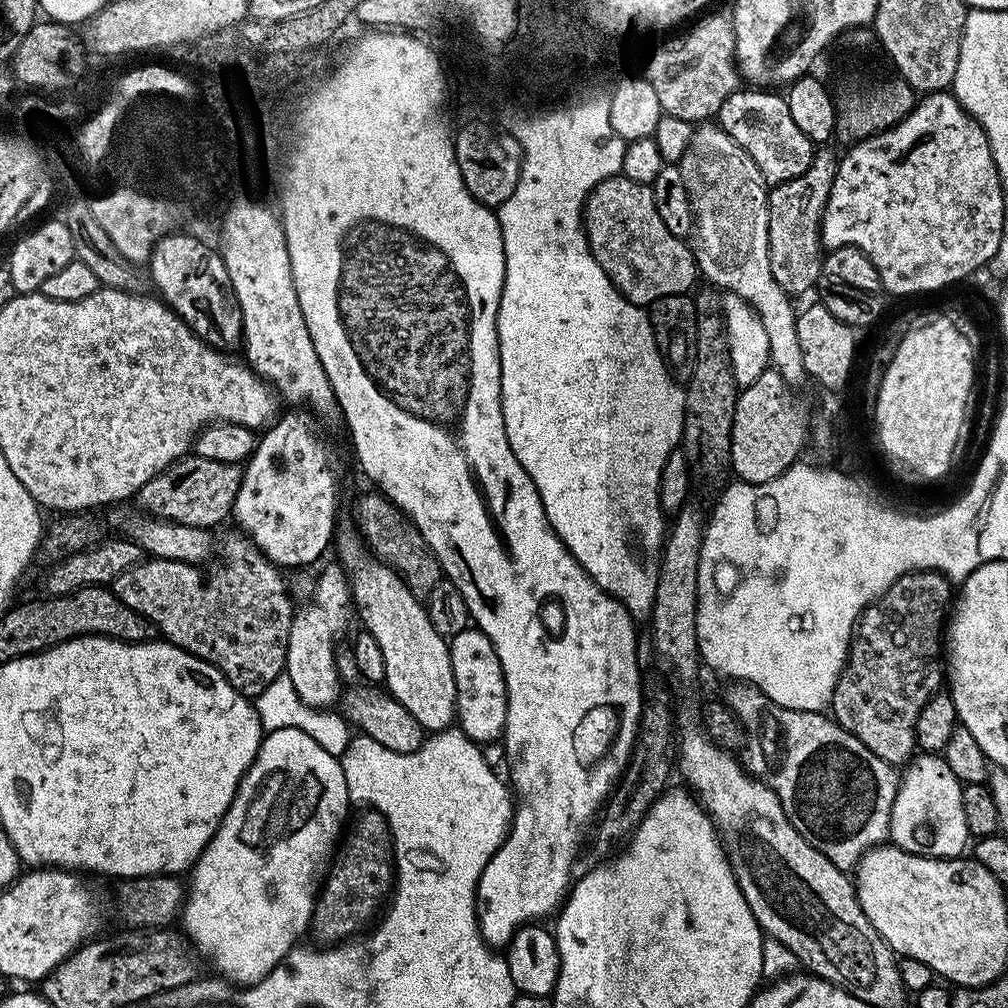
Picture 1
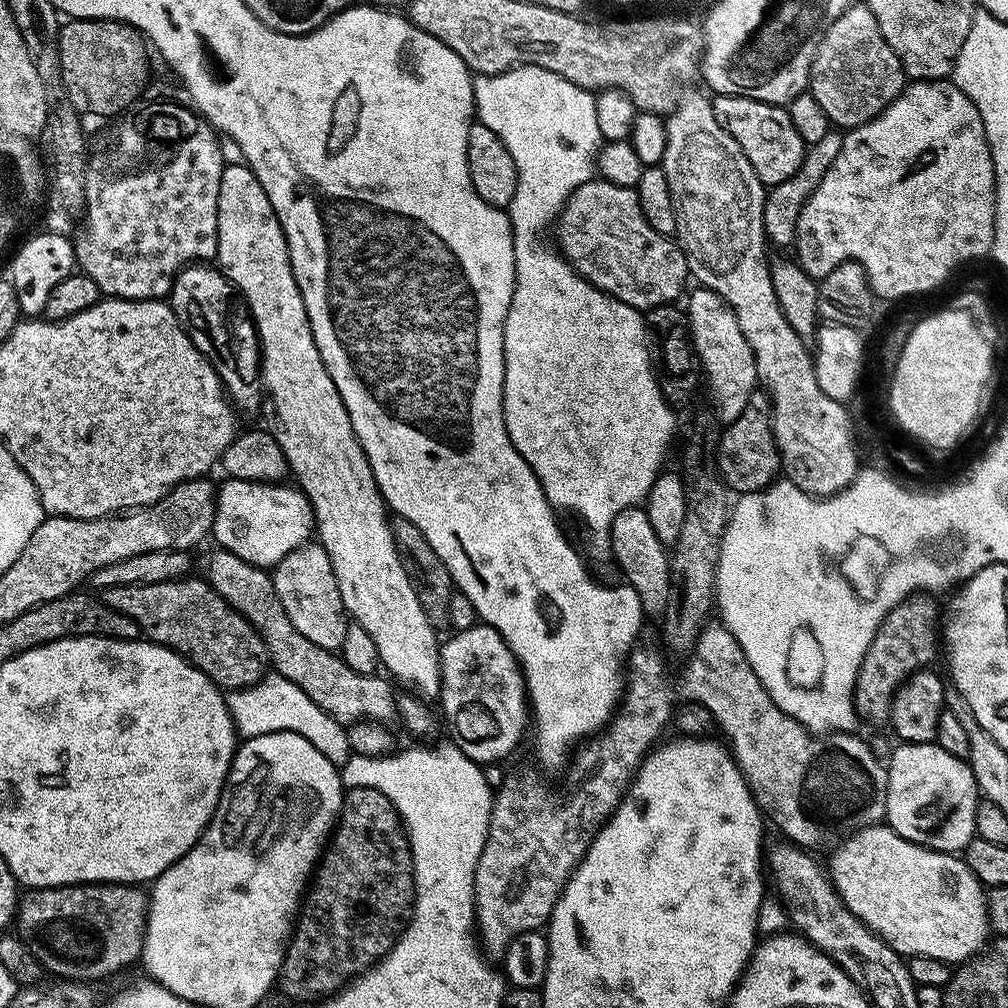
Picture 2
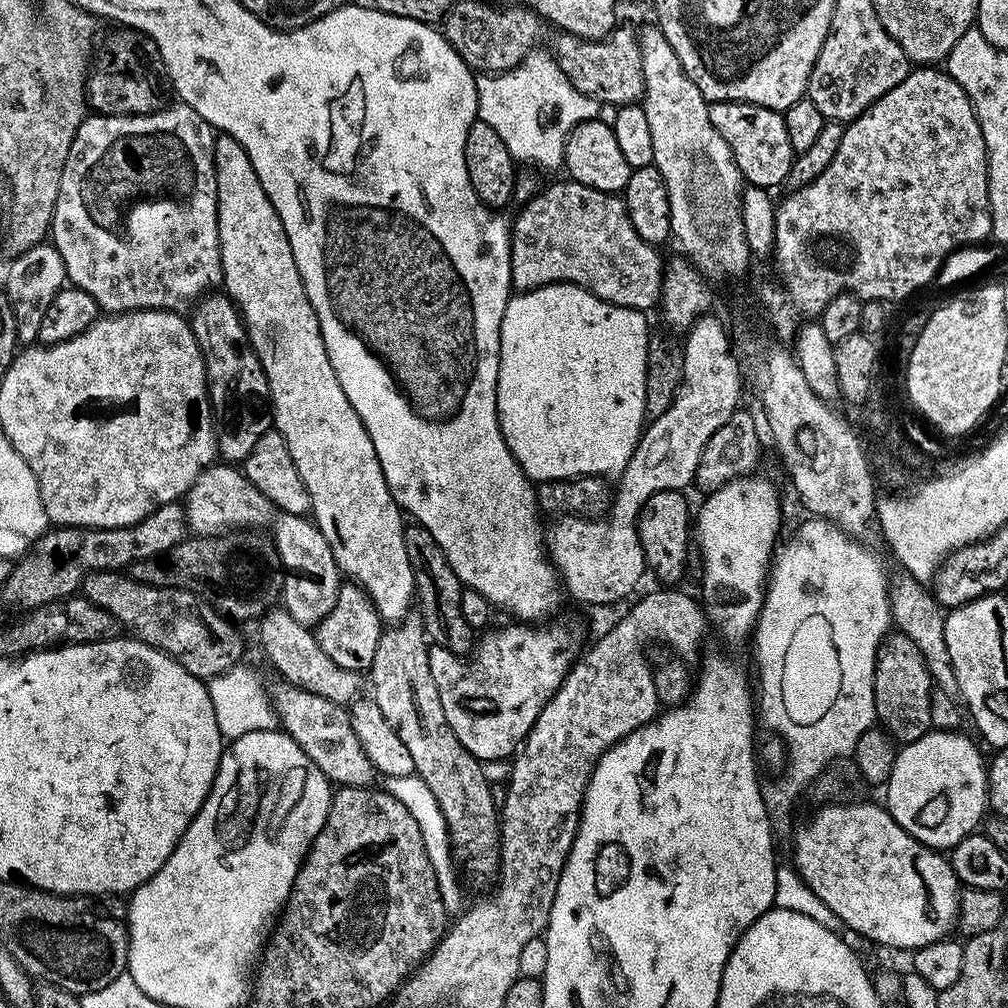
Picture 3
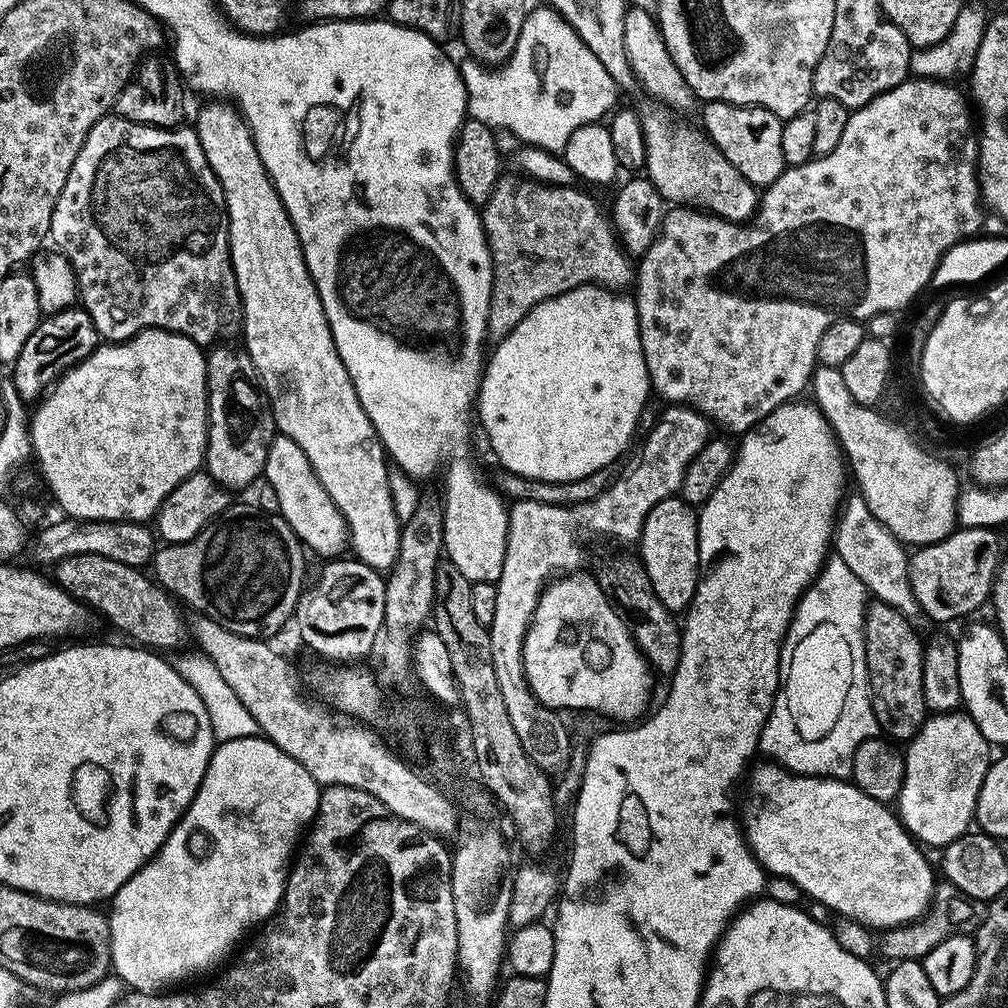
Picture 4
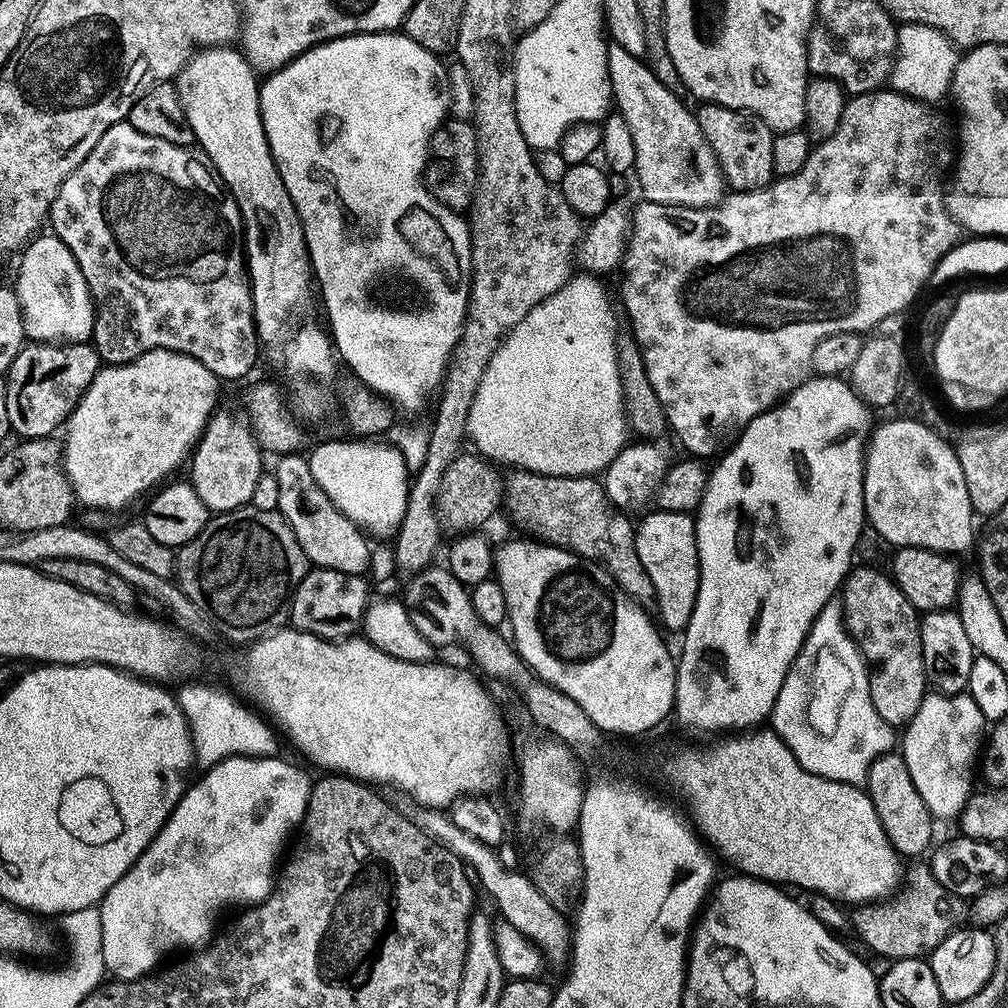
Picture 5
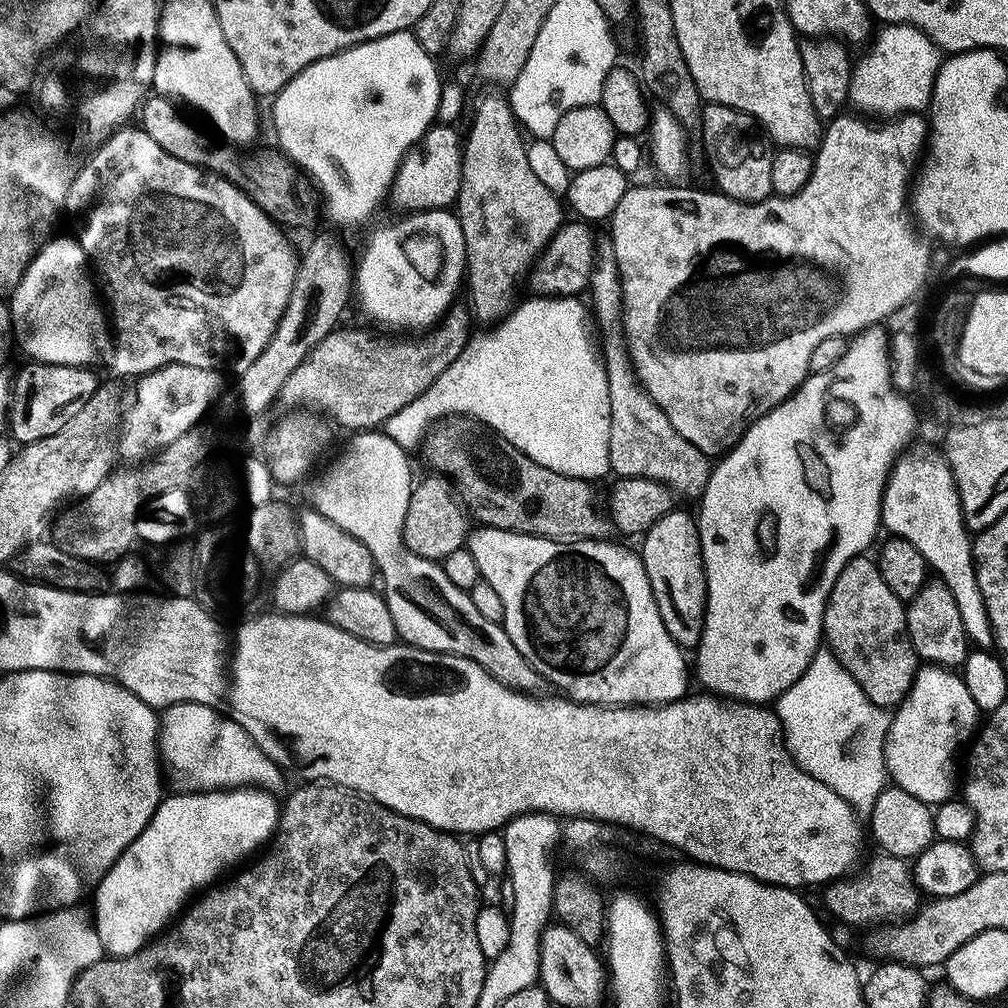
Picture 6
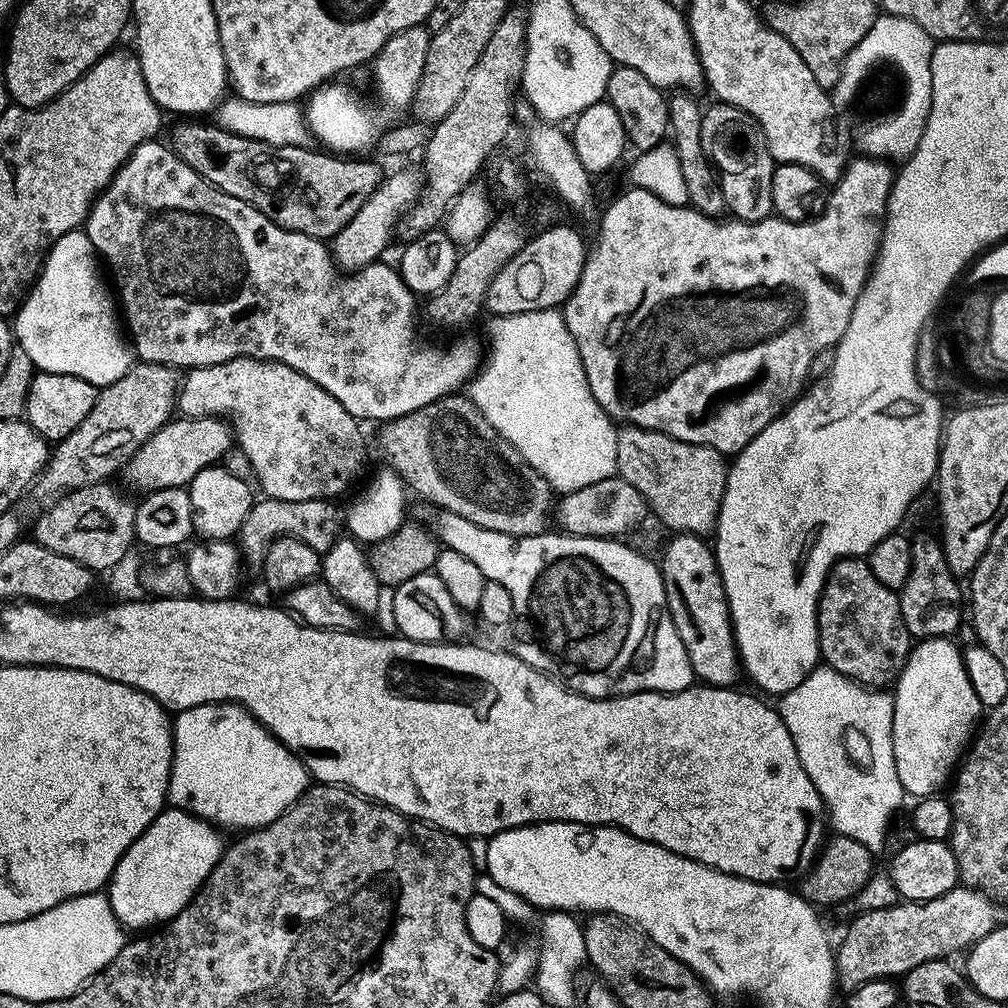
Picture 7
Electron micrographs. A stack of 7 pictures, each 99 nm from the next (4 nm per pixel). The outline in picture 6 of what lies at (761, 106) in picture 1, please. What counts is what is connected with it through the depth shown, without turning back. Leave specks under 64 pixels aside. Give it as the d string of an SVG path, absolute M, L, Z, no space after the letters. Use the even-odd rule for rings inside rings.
M705 103L699 135L704 136L704 152L712 159L715 187L725 196L753 204L773 195L770 170L774 148L750 114L725 104Z

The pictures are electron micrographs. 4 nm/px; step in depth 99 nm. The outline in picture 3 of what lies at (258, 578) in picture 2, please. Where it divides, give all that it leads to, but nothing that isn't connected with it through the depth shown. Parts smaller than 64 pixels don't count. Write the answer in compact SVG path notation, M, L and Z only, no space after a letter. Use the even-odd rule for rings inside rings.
M273 607L264 613L259 624L262 648L285 683L343 705L351 703L357 697L361 675L331 661L330 656L318 645L315 633L294 620L287 610Z

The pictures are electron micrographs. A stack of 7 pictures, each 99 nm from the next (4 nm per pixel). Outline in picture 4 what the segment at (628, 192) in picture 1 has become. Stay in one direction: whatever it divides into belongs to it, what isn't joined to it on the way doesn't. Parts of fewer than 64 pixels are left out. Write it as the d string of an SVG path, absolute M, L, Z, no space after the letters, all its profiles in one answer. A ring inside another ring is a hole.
M520 174L501 175L490 198L482 205L484 233L492 255L492 297L488 311L488 336L493 341L505 340L512 328L542 302L560 296L584 284L599 284L610 292L623 293L633 287L636 268L633 257L624 251L612 221L596 205L592 196L579 192L576 186L556 187L537 183Z

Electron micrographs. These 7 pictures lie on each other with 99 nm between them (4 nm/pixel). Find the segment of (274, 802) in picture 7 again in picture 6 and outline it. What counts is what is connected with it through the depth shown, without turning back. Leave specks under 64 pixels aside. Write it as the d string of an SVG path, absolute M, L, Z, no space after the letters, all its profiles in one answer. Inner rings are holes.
M173 704L162 716L162 727L158 732L159 747L168 751L168 764L181 784L181 789L188 792L201 790L231 790L245 786L272 786L280 780L280 772L276 764L251 740L253 737L247 731L239 728L241 725L235 719L223 720L221 713L215 707L207 704Z

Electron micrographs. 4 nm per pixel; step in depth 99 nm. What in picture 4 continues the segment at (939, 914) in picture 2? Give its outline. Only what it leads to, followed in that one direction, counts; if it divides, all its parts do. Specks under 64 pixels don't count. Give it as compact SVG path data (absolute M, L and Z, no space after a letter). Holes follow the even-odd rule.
M763 762L756 769L753 767L752 781L748 784L748 801L744 804L744 820L742 816L742 831L744 839L752 855L757 862L764 867L765 873L781 876L784 880L789 880L796 888L801 888L812 900L817 900L820 904L825 904L832 912L837 912L840 916L845 916L848 920L857 920L860 924L865 924L868 928L880 928L887 930L897 928L899 924L911 924L913 920L920 919L928 910L928 905L932 903L932 893L935 892L938 883L938 876L932 873L932 868L928 865L928 860L924 857L925 849L912 836L908 829L904 827L898 819L897 813L893 811L887 803L875 801L869 795L864 794L853 782L844 778L829 778L826 776L797 776L781 768L775 762Z

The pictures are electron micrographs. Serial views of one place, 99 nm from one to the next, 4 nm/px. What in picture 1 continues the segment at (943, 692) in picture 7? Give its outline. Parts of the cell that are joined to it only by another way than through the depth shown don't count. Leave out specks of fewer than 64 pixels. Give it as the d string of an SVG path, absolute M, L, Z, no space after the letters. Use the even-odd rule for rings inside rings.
M921 753L906 767L891 808L889 837L898 848L918 856L940 859L961 857L970 835L964 816L963 785L937 753Z

